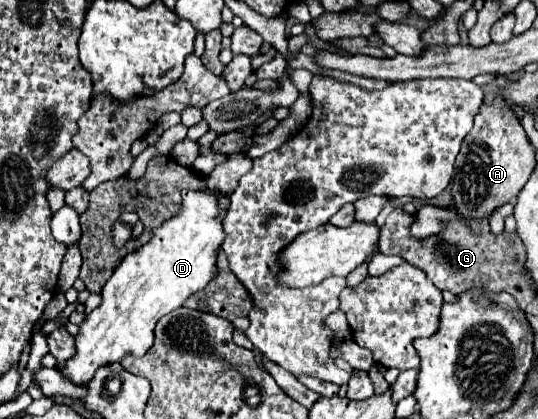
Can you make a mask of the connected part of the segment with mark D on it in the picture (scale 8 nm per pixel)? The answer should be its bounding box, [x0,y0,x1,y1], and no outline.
[56,154,252,386]

